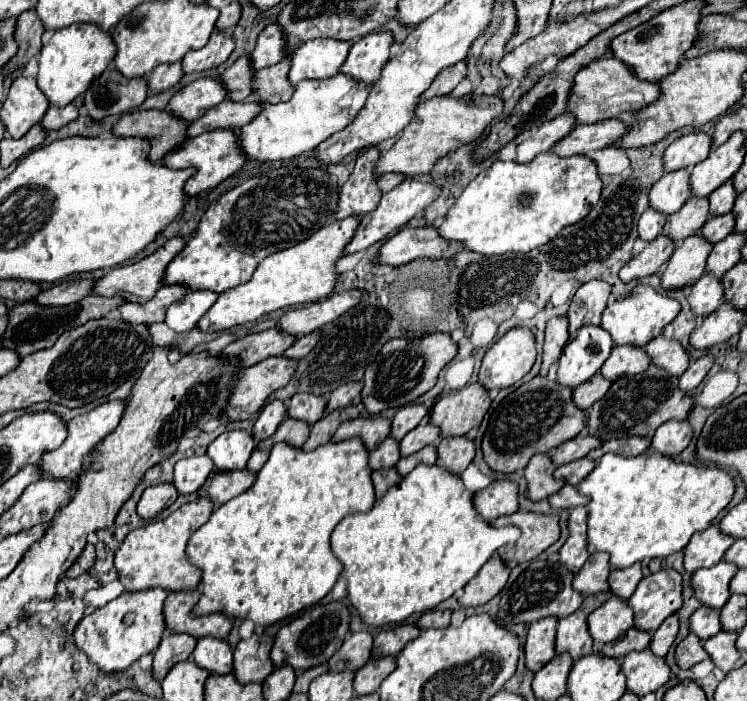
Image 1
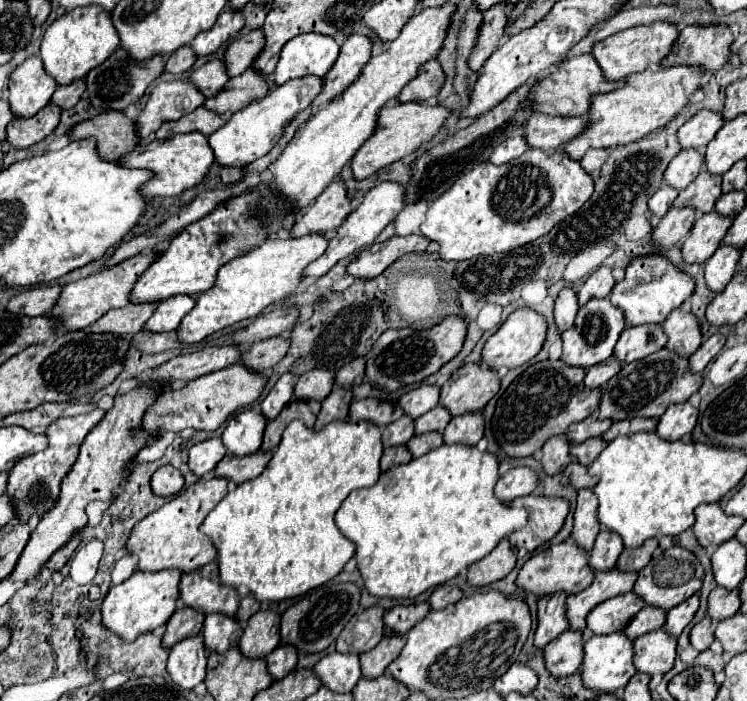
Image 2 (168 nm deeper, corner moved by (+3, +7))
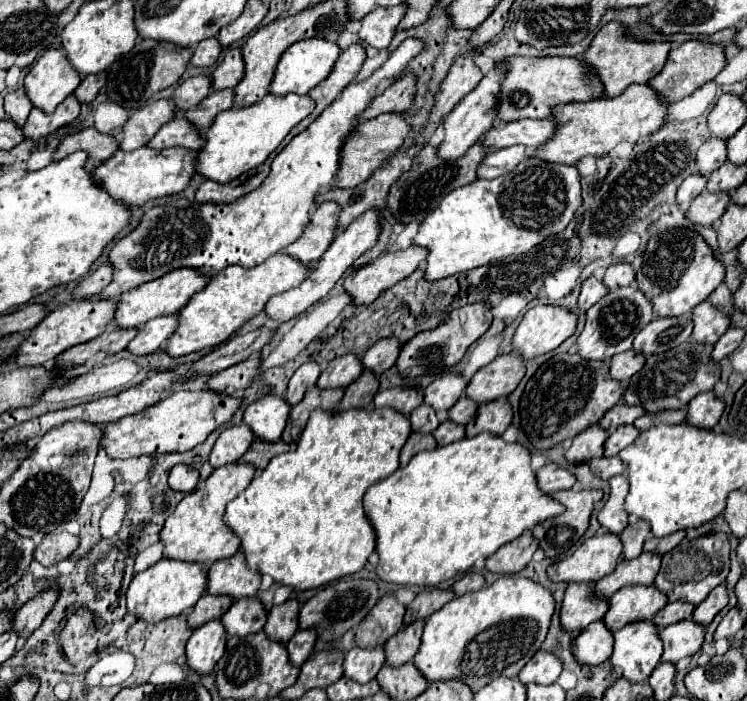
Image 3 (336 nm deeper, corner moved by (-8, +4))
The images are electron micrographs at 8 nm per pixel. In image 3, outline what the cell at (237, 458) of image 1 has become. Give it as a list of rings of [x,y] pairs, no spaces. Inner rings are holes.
[[[276,393],[262,395],[244,411],[244,423],[252,427],[254,435],[264,441],[278,441],[290,415],[290,405]]]

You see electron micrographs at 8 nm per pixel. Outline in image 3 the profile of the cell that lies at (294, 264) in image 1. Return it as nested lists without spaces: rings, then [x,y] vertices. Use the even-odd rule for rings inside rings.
[[[276,253],[252,269],[244,269],[236,265],[226,267],[224,271],[216,273],[204,289],[194,293],[190,301],[176,313],[178,327],[172,333],[172,337],[166,341],[164,351],[170,357],[182,357],[224,343],[246,321],[258,315],[272,295],[298,287],[302,279],[306,279],[308,271],[310,267],[300,267],[300,263],[294,263],[294,259],[284,253]]]

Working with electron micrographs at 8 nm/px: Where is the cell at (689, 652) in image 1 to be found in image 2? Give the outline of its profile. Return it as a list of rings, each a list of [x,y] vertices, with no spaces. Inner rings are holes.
[[[703,618],[701,622],[697,622],[693,628],[691,628],[691,634],[689,634],[689,642],[691,646],[697,650],[697,652],[703,652],[707,650],[711,644],[713,644],[713,620],[709,618]]]

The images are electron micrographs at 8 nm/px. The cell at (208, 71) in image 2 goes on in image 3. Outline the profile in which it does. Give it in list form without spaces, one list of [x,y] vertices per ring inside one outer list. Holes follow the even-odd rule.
[[[198,75],[198,77],[190,77],[184,83],[180,83],[172,95],[172,101],[176,105],[178,113],[188,111],[188,107],[196,107],[196,103],[200,103],[208,93],[212,91],[208,77]]]

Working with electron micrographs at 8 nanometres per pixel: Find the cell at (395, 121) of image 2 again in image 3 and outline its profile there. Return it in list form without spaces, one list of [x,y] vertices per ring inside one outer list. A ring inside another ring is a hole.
[[[384,113],[372,121],[358,123],[350,131],[350,135],[346,137],[346,141],[340,149],[340,165],[338,165],[338,173],[336,173],[338,181],[332,183],[330,187],[346,189],[346,187],[356,187],[362,181],[366,181],[388,159],[388,155],[396,153],[396,149],[402,145],[408,131],[410,131],[410,125],[402,113]]]

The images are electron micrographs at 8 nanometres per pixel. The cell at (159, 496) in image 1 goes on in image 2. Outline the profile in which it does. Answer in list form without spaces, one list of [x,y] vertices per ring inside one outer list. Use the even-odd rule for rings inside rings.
[[[161,466],[151,478],[151,490],[155,496],[169,498],[183,488],[183,476],[173,466]]]

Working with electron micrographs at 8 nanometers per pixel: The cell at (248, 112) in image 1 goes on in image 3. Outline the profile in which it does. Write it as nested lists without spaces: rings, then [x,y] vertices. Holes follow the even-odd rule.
[[[176,115],[172,121],[164,123],[158,133],[148,141],[152,149],[166,149],[166,147],[184,147],[194,149],[200,147],[200,131],[192,131],[188,123],[184,123],[182,115]]]

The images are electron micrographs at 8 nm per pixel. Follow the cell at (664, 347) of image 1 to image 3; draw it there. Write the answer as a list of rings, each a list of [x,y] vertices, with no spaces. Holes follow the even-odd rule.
[[[702,301],[692,311],[692,319],[694,319],[692,339],[696,339],[698,343],[714,345],[730,327],[730,317],[726,313],[722,313],[720,309],[716,309],[710,301]]]

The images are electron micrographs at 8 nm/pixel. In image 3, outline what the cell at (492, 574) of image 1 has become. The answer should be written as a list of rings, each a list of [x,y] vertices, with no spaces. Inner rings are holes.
[[[524,531],[524,535],[520,535],[512,543],[506,543],[494,555],[490,555],[486,559],[486,569],[504,575],[520,573],[530,563],[532,553],[536,549],[538,549],[538,541],[534,539],[532,531]]]

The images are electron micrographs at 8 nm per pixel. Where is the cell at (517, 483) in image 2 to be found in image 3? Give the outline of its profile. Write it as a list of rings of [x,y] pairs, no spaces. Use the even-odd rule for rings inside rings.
[[[548,463],[536,471],[536,479],[544,493],[556,493],[560,489],[572,489],[576,485],[576,477],[570,469],[562,469],[556,463]]]

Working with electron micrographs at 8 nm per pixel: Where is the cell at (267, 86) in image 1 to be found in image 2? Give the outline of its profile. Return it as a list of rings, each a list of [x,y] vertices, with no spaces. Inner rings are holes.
[[[249,68],[247,72],[243,72],[237,78],[229,80],[229,88],[221,90],[221,96],[217,98],[209,98],[205,102],[205,106],[213,108],[215,112],[227,116],[233,114],[241,108],[245,108],[247,104],[251,104],[253,100],[261,100],[265,98],[265,94],[271,90],[271,78],[261,74],[257,68]]]

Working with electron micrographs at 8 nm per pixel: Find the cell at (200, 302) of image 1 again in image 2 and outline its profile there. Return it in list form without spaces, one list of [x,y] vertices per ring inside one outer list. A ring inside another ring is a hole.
[[[177,294],[171,296],[169,300],[163,300],[157,310],[153,312],[153,316],[149,318],[149,322],[145,324],[145,330],[151,332],[169,332],[169,330],[177,330],[181,320],[187,316],[187,312],[191,308],[195,308],[197,300],[193,296],[185,296],[185,294]]]

